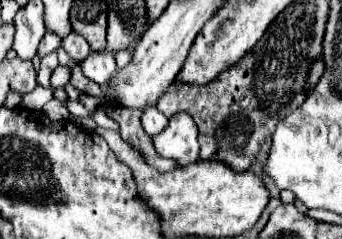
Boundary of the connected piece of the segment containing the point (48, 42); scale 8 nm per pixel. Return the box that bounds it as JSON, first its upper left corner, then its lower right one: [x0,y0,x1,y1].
[37,32,61,58]

